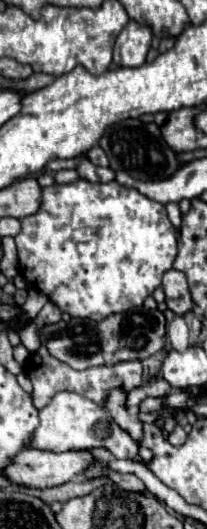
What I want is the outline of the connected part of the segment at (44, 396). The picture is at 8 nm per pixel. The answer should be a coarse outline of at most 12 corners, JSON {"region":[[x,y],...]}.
{"region":[[44,345],[24,363],[36,407],[60,391],[104,407],[112,389],[142,387],[142,363],[76,371]]}

